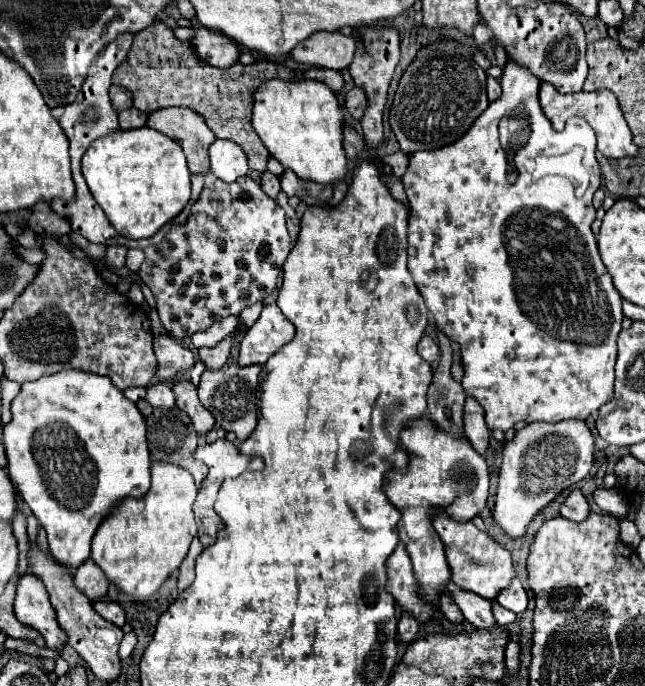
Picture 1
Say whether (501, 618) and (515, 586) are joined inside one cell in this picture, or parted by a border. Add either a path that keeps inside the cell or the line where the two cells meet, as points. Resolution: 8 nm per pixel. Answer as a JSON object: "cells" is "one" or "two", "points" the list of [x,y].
{"cells":"two","points":[[495,600],[495,602],[500,603],[502,607],[505,607],[506,609],[513,611],[517,615]]}

